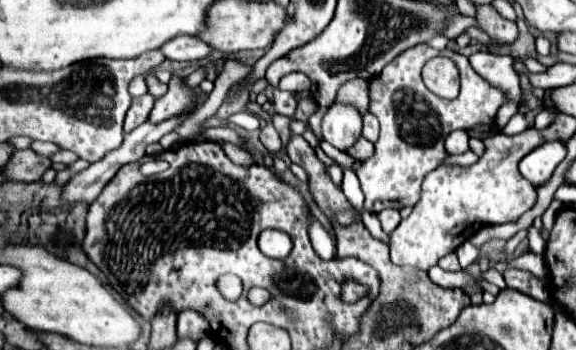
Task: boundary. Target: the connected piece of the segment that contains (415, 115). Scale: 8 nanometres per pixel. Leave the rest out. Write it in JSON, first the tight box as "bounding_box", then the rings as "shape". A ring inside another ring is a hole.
{"bounding_box":[357,44,507,212],"shape":[[[417,44],[403,54],[399,54],[383,72],[369,82],[371,90],[371,112],[381,122],[381,134],[375,142],[375,152],[371,158],[363,160],[357,168],[357,178],[365,194],[365,212],[381,212],[385,208],[415,206],[421,198],[423,178],[439,168],[449,156],[445,150],[445,138],[451,130],[471,130],[475,126],[491,126],[495,122],[497,110],[507,102],[507,96],[501,94],[495,86],[481,80],[481,76],[471,68],[469,60],[463,54],[457,54],[449,48],[433,50],[425,44]],[[435,56],[449,56],[457,60],[461,74],[461,94],[457,100],[443,100],[433,96],[421,80],[421,68],[427,60]]]}

